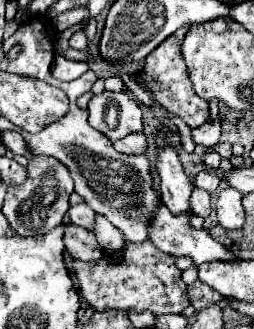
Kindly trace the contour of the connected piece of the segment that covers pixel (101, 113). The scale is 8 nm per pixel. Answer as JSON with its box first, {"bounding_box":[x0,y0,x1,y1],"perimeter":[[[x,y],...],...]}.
{"bounding_box":[88,92,142,140],"perimeter":[[[102,92],[92,96],[88,112],[90,126],[106,134],[110,140],[120,140],[132,132],[142,132],[142,110],[128,94]]]}

